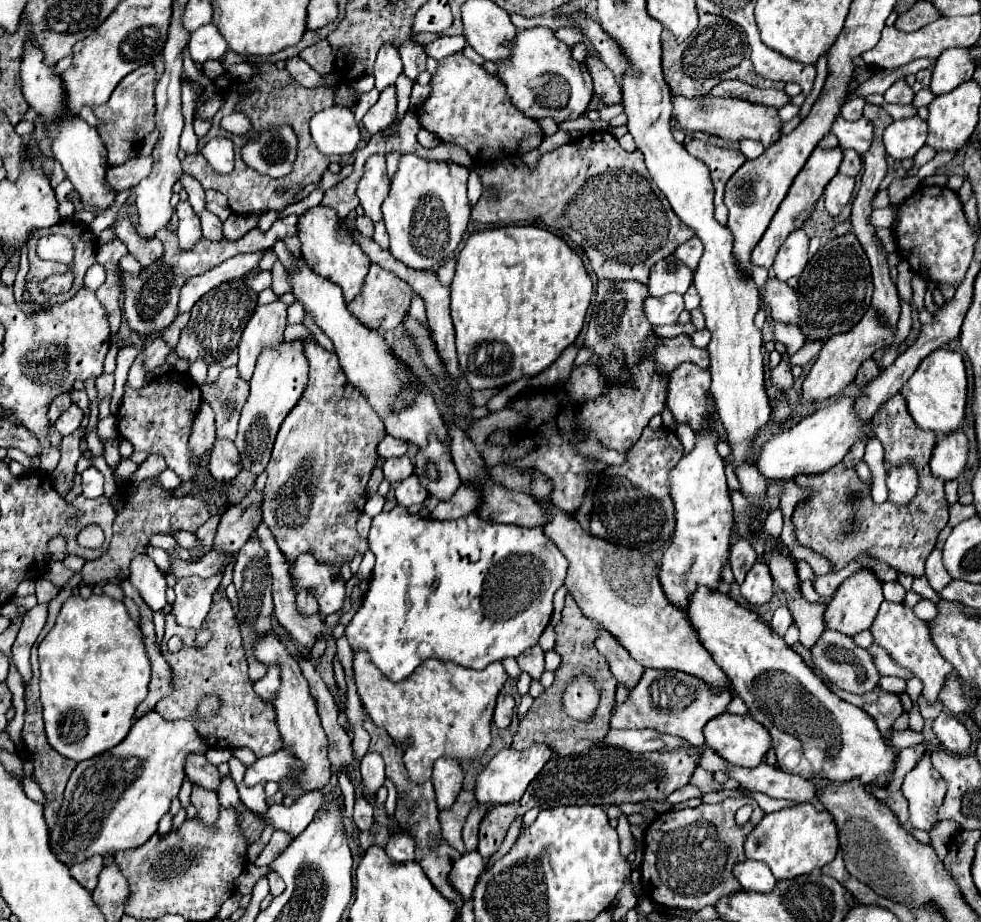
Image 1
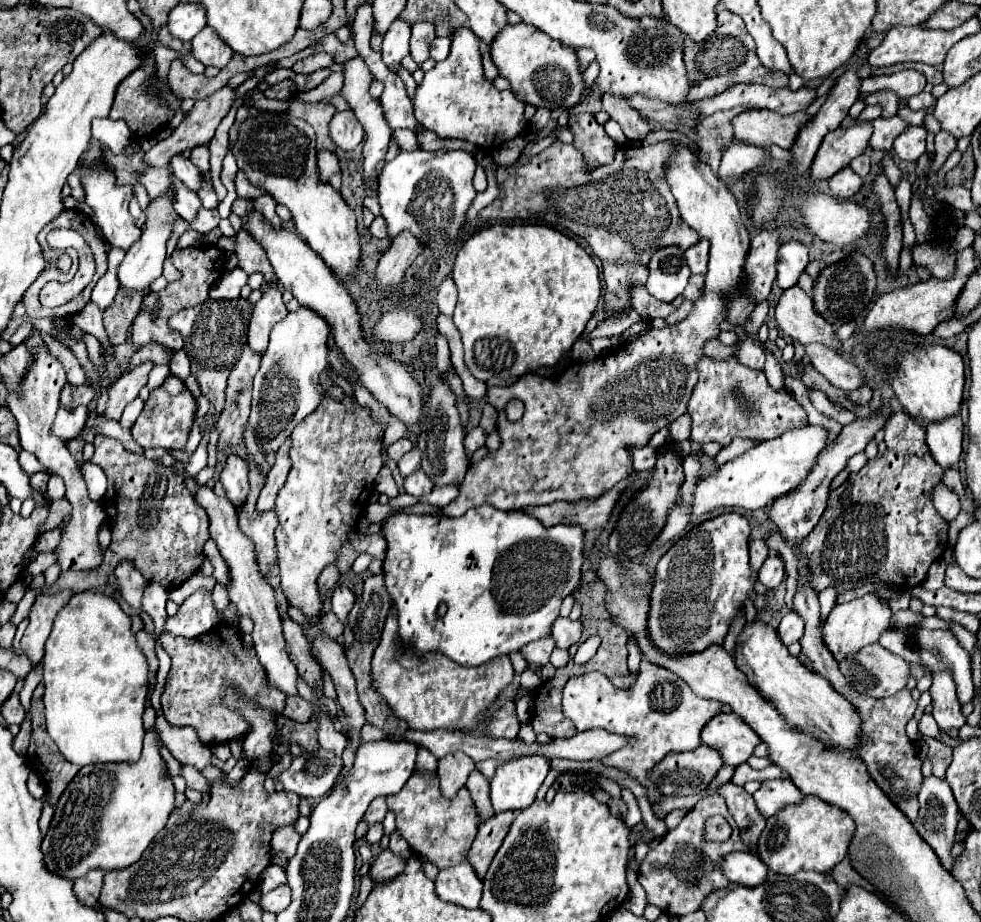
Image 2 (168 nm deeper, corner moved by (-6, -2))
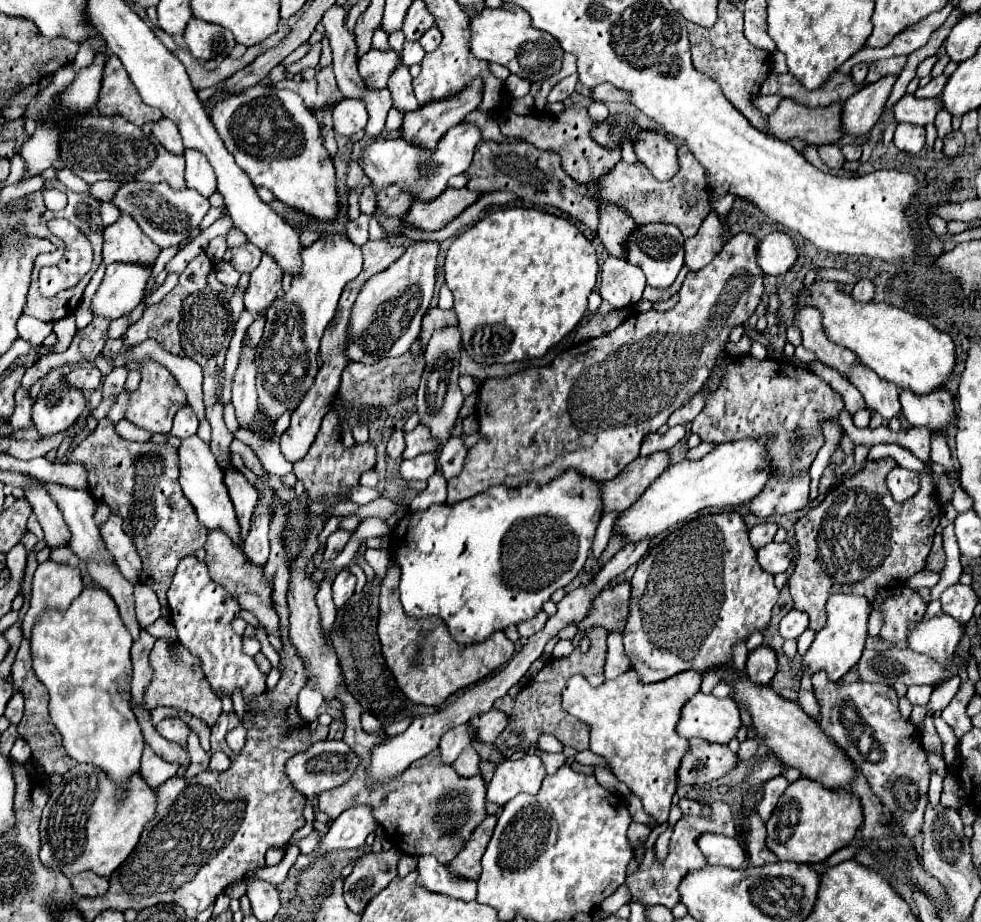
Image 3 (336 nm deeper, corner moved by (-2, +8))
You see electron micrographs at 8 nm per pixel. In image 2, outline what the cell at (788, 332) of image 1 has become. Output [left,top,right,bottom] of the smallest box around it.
[805,343,865,391]

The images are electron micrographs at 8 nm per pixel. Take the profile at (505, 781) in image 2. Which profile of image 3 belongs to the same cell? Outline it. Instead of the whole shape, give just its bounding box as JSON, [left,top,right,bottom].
[487,755,547,805]

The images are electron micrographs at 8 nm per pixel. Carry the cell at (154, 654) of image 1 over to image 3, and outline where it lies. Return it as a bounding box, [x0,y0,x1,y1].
[101,515,143,585]

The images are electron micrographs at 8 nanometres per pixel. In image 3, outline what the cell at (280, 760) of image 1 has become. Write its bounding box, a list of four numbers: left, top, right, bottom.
[285,739,359,797]

